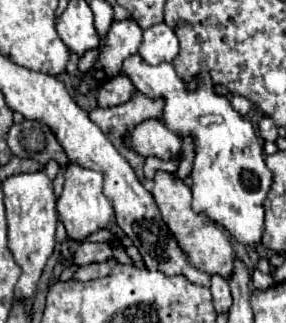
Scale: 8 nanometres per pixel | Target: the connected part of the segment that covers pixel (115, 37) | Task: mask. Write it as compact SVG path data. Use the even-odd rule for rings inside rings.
M133 18L113 22L109 34L101 40L101 56L93 68L103 68L107 76L117 76L121 72L123 60L139 50L141 36L143 30Z

